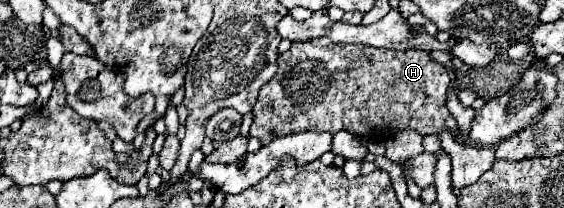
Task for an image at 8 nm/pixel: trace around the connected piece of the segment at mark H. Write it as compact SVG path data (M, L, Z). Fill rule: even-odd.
M323 37L323 39L315 39L315 41L295 41L289 51L285 51L277 57L277 65L279 65L277 73L273 75L273 79L269 83L265 83L261 87L259 99L253 107L255 119L251 125L251 137L257 137L263 145L267 145L267 141L273 141L275 137L285 137L285 135L301 133L301 131L315 131L315 133L327 131L331 135L335 135L337 131L349 131L351 135L359 135L359 137L379 137L377 141L387 141L389 137L393 137L397 131L403 131L403 129L413 129L423 137L425 135L439 135L441 131L449 131L453 137L459 133L459 125L455 125L455 119L451 117L451 113L445 107L447 87L449 87L451 79L449 79L445 67L441 63L433 61L429 57L429 53L425 53L425 51L417 51L417 49L395 51L395 49L377 49L377 47L369 47L369 45L339 45L339 43L327 41L327 37Z

